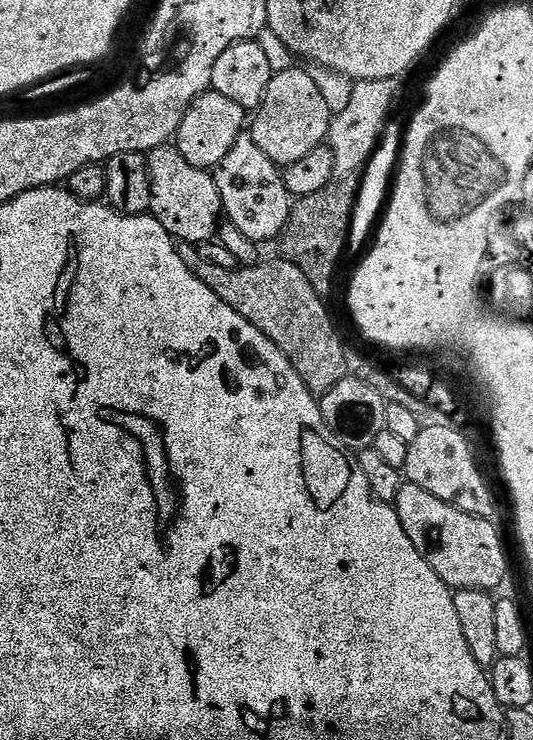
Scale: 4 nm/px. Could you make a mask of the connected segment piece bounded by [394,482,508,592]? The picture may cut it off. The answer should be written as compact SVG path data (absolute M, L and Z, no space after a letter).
M407 482L401 483L394 507L398 514L398 522L402 522L402 530L406 530L406 538L414 542L418 554L422 554L426 562L430 562L434 574L438 574L438 578L442 578L442 582L446 582L449 588L492 592L503 582L504 575L508 572L508 556L504 553L504 540L492 520L466 514L442 502L442 498L434 498L434 494L422 490L422 486L414 486Z

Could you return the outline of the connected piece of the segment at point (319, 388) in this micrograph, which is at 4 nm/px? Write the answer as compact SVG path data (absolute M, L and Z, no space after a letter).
M178 242L176 252L196 278L205 282L206 286L218 294L231 309L242 314L256 329L262 330L272 342L279 346L279 349L287 355L288 360L295 368L295 372L302 378L303 384L313 396L319 398L333 389L338 382L347 379L347 347L343 346L342 340L334 328L330 314L322 302L321 293L314 290L313 284L309 282L302 270L294 266L293 263L285 260L277 260L278 262L264 260L255 266L229 270L207 262L206 258L202 258L197 245Z

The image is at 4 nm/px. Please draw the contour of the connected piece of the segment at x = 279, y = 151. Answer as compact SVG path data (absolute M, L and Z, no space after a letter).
M295 66L273 75L259 108L255 109L256 121L250 124L250 135L254 142L258 142L262 154L281 166L306 158L310 150L327 141L332 128L333 114L321 91L315 86L310 72L300 68Z

